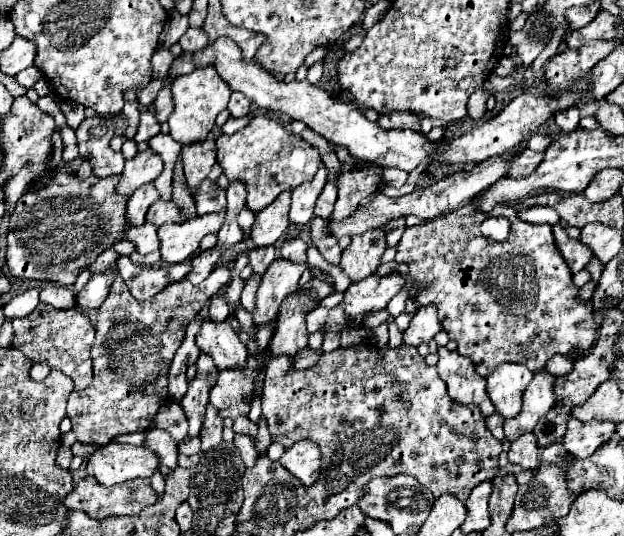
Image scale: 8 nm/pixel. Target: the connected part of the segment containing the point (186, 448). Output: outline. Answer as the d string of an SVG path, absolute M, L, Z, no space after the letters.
M188 435L177 445L180 454L192 456L201 451L201 440L199 437L190 438Z

